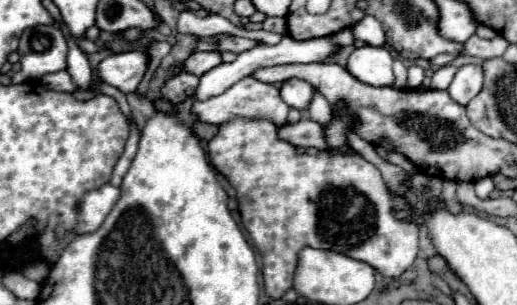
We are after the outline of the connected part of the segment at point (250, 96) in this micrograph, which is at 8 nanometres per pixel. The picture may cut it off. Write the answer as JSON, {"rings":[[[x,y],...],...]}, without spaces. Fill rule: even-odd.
{"rings":[[[243,77],[241,81],[231,85],[221,95],[209,97],[205,101],[193,101],[191,109],[199,123],[207,123],[207,125],[215,125],[215,127],[223,125],[225,121],[235,121],[235,119],[269,119],[275,125],[285,125],[287,113],[289,113],[289,105],[279,97],[277,87],[269,85],[269,83],[261,83],[253,77]]]}

